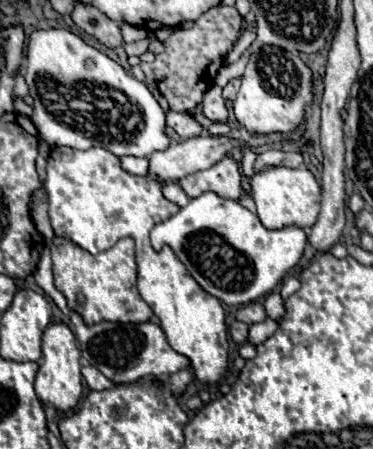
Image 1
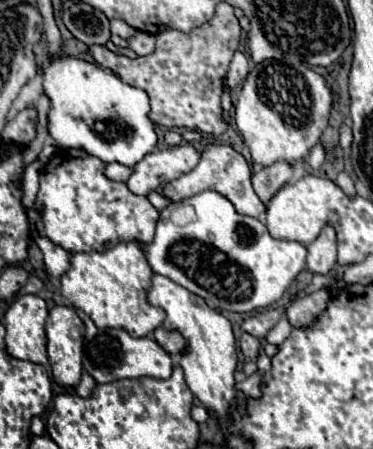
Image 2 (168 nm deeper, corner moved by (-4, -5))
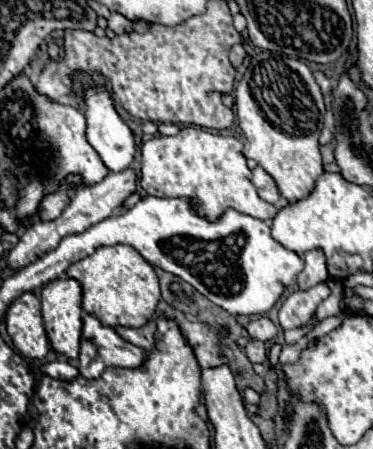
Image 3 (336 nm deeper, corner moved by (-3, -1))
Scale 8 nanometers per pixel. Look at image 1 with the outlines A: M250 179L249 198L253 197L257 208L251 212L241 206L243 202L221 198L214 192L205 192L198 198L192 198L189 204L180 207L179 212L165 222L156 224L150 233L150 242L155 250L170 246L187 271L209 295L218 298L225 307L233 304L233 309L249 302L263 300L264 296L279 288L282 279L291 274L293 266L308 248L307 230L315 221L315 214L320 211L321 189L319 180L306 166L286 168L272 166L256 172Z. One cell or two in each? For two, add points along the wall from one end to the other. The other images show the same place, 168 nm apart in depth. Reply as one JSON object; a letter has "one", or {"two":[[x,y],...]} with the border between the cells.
{"A":{"two":[[254,209],[258,219],[267,228],[298,225],[306,230]]}}

